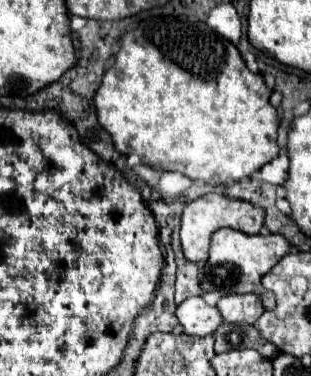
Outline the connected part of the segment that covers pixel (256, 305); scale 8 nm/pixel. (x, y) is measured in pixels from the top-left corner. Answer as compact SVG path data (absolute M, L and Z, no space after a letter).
M256 294L246 296L224 296L216 308L226 324L254 324L262 314L262 304Z

